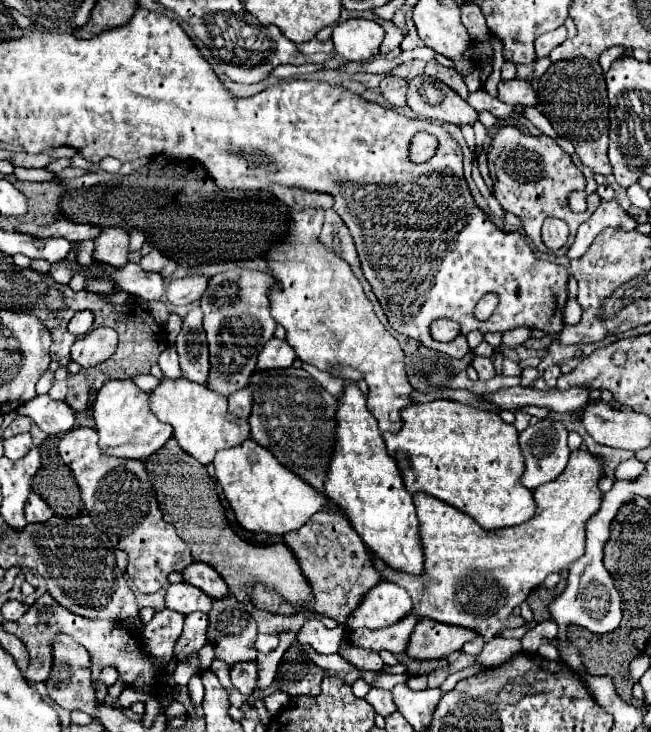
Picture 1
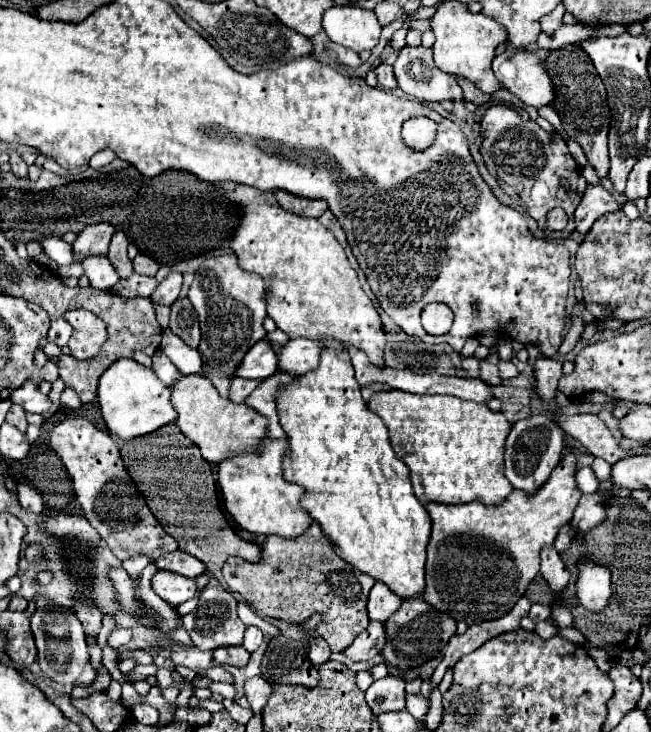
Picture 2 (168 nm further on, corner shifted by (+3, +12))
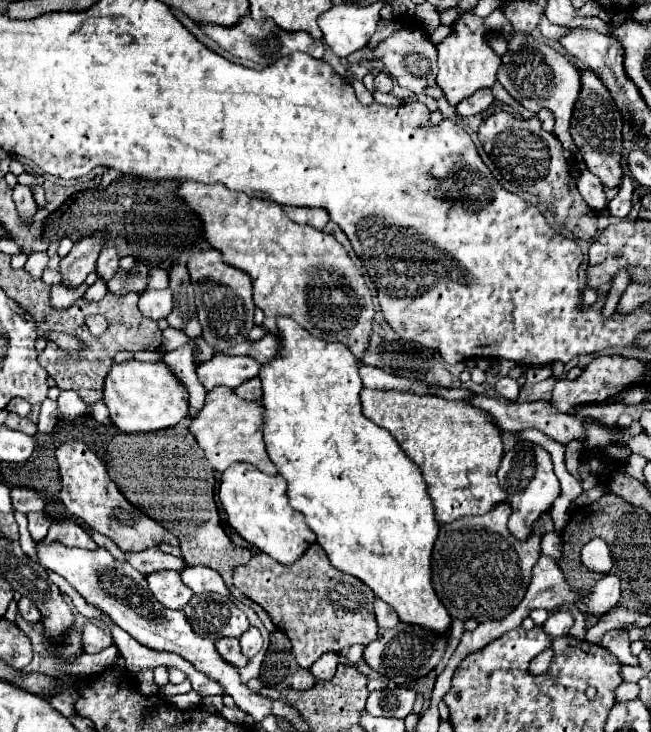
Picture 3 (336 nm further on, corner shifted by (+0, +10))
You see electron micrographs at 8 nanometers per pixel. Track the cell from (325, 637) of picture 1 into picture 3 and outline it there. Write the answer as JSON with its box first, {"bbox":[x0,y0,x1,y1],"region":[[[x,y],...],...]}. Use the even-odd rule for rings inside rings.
{"bbox":[310,652,338,680],"region":[[[326,652],[310,666],[310,672],[316,676],[316,680],[330,680],[334,676],[336,666],[338,666],[338,654]]]}

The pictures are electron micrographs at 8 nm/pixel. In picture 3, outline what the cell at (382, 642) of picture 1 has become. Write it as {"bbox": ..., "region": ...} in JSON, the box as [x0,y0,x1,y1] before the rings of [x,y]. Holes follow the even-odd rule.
{"bbox":[340,644,366,664],"region":[[[354,644],[354,646],[346,648],[346,650],[342,650],[340,654],[348,660],[348,664],[358,664],[358,662],[364,660],[364,648],[366,646],[362,646],[362,644]]]}

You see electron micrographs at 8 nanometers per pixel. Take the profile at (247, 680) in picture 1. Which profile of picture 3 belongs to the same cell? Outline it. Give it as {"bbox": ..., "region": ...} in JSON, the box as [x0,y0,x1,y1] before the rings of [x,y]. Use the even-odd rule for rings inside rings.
{"bbox":[216,638,248,668],"region":[[[222,638],[216,642],[216,650],[218,654],[232,666],[240,668],[240,666],[246,666],[248,664],[248,658],[242,654],[240,650],[240,644],[236,638]]]}

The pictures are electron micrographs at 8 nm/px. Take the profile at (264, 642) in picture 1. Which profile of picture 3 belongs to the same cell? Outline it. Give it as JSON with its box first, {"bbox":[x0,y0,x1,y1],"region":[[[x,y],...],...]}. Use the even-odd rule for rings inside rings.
{"bbox":[240,626,262,658],"region":[[[250,626],[250,628],[242,634],[242,638],[240,638],[240,646],[242,646],[242,652],[244,652],[248,658],[256,656],[256,654],[260,652],[260,648],[262,648],[262,634],[258,632],[258,628]]]}

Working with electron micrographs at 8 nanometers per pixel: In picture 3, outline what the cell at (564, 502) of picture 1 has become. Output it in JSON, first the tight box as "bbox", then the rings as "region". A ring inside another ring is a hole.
{"bbox":[432,502,554,624],"region":[[[498,502],[490,512],[482,516],[458,518],[450,524],[440,526],[440,534],[432,552],[432,586],[452,618],[458,618],[458,620],[474,618],[480,624],[488,620],[498,620],[510,614],[524,598],[532,580],[532,568],[540,556],[540,538],[546,532],[554,530],[554,522],[550,518],[550,512],[544,512],[534,522],[532,534],[526,540],[516,540],[514,536],[508,534],[508,528],[506,528],[510,514],[512,514],[512,506],[508,502]]]}

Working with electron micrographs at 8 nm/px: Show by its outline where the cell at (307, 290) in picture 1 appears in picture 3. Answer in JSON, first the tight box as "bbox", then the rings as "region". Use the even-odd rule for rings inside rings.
{"bbox":[178,180,374,360],"region":[[[186,180],[178,196],[186,198],[206,222],[206,240],[222,252],[224,260],[252,278],[254,302],[266,314],[264,328],[278,336],[276,320],[286,316],[322,340],[342,342],[358,360],[364,358],[374,324],[372,296],[362,272],[334,236],[292,222],[276,202],[238,194],[222,184]]]}

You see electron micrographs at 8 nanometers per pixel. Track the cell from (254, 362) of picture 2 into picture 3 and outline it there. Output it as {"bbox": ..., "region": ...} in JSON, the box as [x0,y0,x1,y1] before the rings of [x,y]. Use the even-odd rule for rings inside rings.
{"bbox":[196,354,262,390],"region":[[[216,354],[212,360],[198,364],[196,374],[206,390],[210,390],[214,386],[236,388],[242,382],[256,378],[260,374],[260,368],[262,368],[262,364],[256,362],[252,356]]]}

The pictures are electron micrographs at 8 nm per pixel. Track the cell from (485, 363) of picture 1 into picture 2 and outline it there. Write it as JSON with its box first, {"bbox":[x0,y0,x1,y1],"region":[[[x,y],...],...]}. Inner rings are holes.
{"bbox":[481,360,501,386],"region":[[[483,360],[481,362],[481,378],[487,382],[487,384],[491,384],[491,386],[501,386],[501,376],[499,376],[499,368],[497,366],[493,366],[493,364],[489,364],[487,360]]]}

